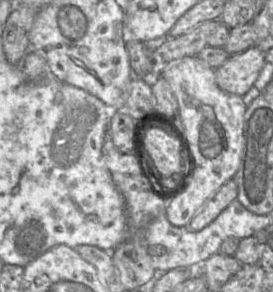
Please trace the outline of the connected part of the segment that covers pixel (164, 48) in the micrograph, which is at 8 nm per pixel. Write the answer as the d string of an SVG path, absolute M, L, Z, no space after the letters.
M208 20L195 26L178 37L170 37L155 50L151 50L151 70L142 78L152 86L167 65L183 57L197 56L207 45L208 36L222 23L218 20Z

